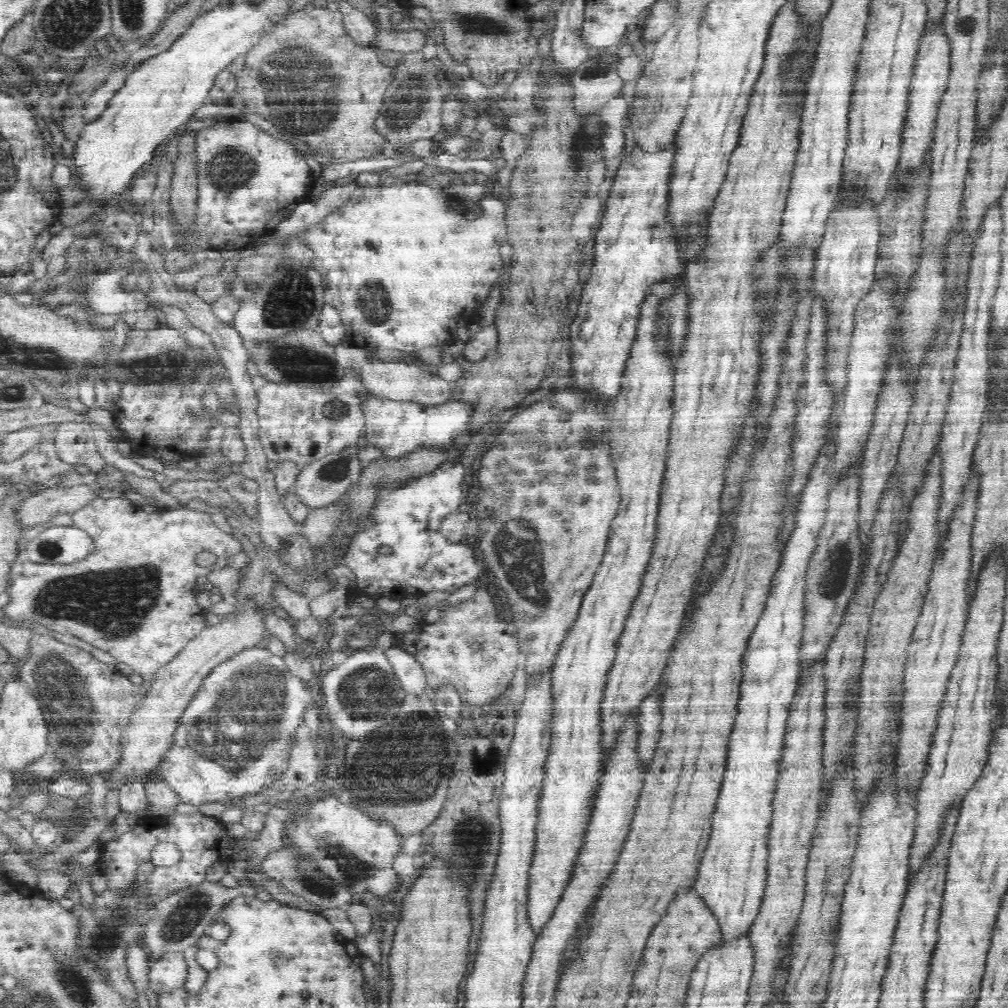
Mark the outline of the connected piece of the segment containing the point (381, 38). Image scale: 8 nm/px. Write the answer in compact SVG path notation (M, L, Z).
M377 28L375 46L382 52L390 50L400 52L402 55L421 50L426 44L425 30L409 28L395 31L393 29Z

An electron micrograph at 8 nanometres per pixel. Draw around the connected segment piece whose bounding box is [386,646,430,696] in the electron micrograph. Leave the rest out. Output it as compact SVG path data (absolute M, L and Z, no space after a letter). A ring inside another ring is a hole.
M390 647L386 650L386 656L392 663L393 671L400 681L402 690L406 695L424 696L428 682L424 669L410 653L398 649L398 647Z

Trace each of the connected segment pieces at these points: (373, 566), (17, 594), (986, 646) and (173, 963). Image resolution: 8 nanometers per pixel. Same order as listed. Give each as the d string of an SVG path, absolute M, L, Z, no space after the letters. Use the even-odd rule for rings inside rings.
M460 460L454 463L444 463L436 472L412 480L402 488L390 492L382 492L377 509L373 514L371 525L364 531L358 531L351 540L348 552L343 556L344 564L354 572L355 586L353 594L369 595L373 598L390 596L402 599L408 594L422 595L435 590L446 590L453 593L463 585L478 584L481 573L480 566L474 559L472 549L466 544L452 544L439 531L440 523L457 510L464 499L462 497L462 483L464 469ZM382 545L390 546L390 554L381 554L378 548Z
M124 496L107 500L96 497L70 514L72 527L90 539L92 550L70 564L37 563L27 558L16 562L8 587L11 600L2 608L8 617L4 622L24 627L38 623L60 635L84 640L132 666L134 674L142 674L147 684L162 664L170 662L207 625L203 618L205 612L196 601L196 578L226 566L229 556L242 550L243 545L236 535L218 528L213 517L186 507L145 513ZM201 551L212 552L217 558L214 564L198 565L195 556Z
M992 559L981 572L977 595L970 605L958 660L953 668L945 699L942 701L938 728L934 733L933 747L930 749L930 766L915 796L916 821L908 858L906 890L914 883L916 876L922 872L921 868L931 859L934 849L942 842L944 831L948 828L950 813L959 812L964 797L982 776L989 763L992 700L994 700L994 658L996 638L1002 626L1002 600L1006 596L1005 580L1006 568L1002 567L1002 561Z
M169 952L149 966L148 984L157 998L184 987L186 978L188 966L183 953Z

